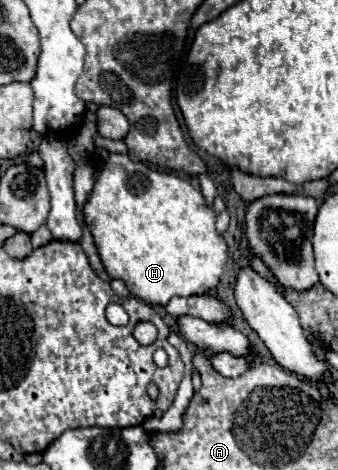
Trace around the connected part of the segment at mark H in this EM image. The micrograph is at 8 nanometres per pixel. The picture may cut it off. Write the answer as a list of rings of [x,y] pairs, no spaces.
[[[110,154],[82,212],[108,276],[124,280],[132,296],[148,304],[168,304],[174,296],[204,294],[218,286],[228,258],[228,246],[216,232],[214,210],[206,206],[202,192],[189,179],[152,170],[122,154]]]

